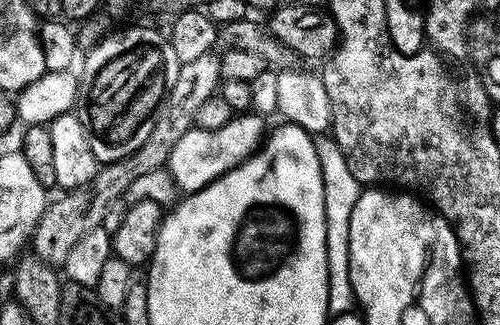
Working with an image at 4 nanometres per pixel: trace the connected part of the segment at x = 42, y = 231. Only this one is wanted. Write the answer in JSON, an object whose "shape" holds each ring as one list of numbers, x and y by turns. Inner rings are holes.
{"shape":[[214,52,203,54,192,62,179,64,176,82,172,82,166,91,166,97,162,99,162,105,154,116,152,130,148,138,144,138,144,146,116,162,101,165,90,184,63,191,59,200,51,199,40,222,34,227,33,255,55,266,65,265,72,246,76,246,76,242,80,242,88,230,102,227,106,207,110,202,122,198,124,190,128,190,128,186,134,179,140,178,140,174,167,167,172,146,176,146,176,142,180,142,180,138,184,138,184,134,188,134,188,130,194,127,196,110,200,110,202,103,219,91,221,80,220,62]]}

